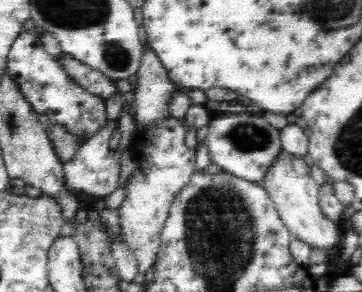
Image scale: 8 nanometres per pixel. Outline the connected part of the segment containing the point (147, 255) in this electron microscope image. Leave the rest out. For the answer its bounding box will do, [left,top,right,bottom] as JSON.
[117,115,196,275]

